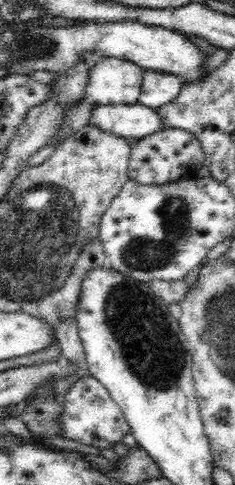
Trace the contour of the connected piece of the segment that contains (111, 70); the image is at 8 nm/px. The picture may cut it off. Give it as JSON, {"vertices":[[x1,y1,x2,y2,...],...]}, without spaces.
{"vertices":[[100,59,88,71,85,95,94,105,136,105,141,95,144,72,125,59]]}

